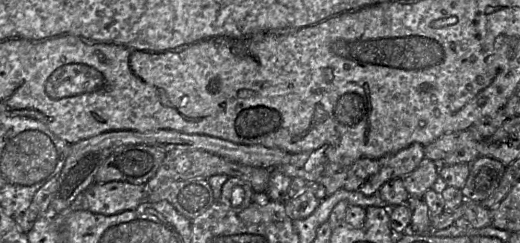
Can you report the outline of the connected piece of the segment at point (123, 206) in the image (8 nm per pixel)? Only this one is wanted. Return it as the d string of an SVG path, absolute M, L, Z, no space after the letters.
M122 181L93 183L82 194L82 209L103 215L136 209L147 199L146 184Z

